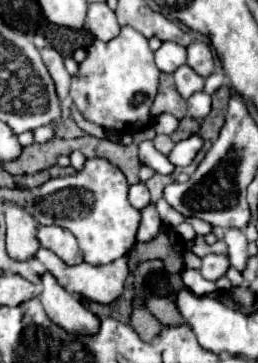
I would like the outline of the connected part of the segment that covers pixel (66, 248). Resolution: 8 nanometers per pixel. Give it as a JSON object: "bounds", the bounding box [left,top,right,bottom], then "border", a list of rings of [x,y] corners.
{"bounds":[38,226,82,264],"border":[[[42,226],[38,230],[38,240],[44,248],[52,250],[58,258],[62,258],[66,264],[80,264],[82,252],[78,248],[78,242],[72,232],[60,226]]]}

